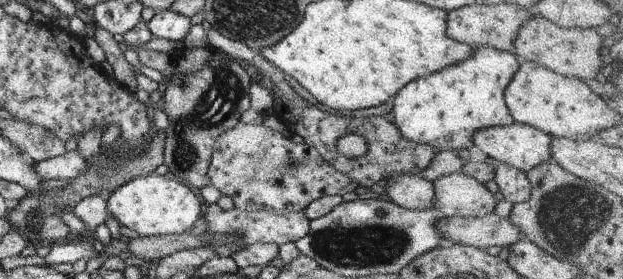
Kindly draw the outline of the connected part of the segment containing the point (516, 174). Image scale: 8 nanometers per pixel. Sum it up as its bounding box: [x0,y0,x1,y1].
[495,163,531,203]

